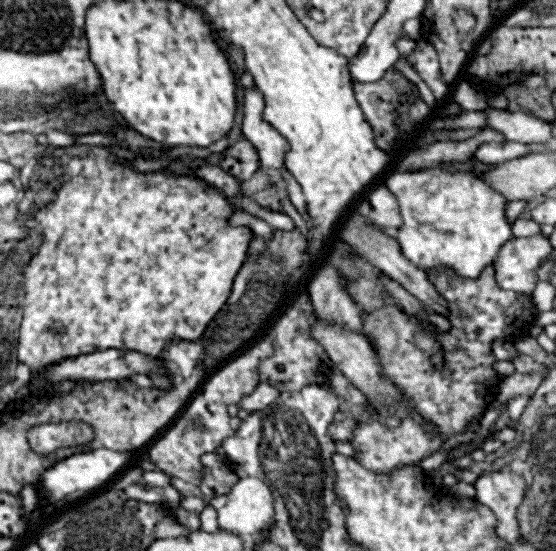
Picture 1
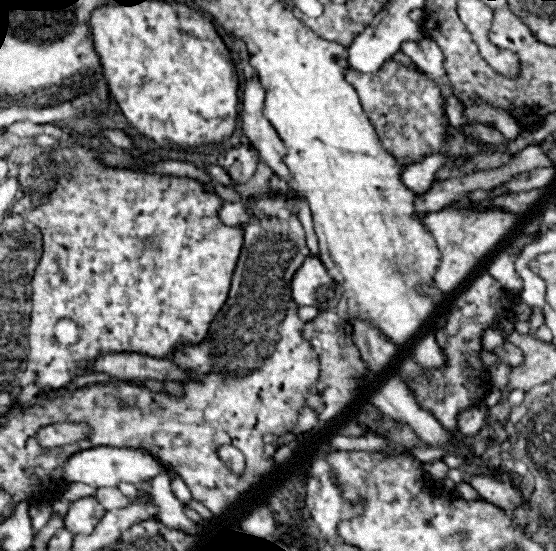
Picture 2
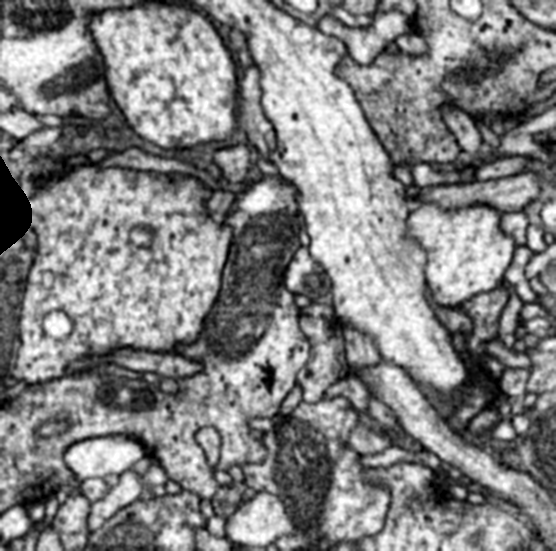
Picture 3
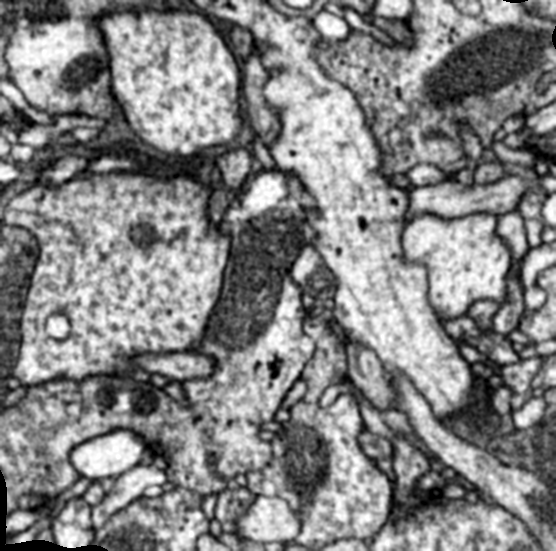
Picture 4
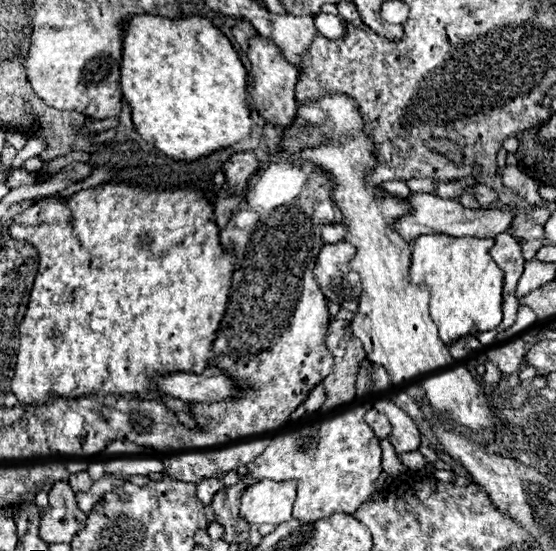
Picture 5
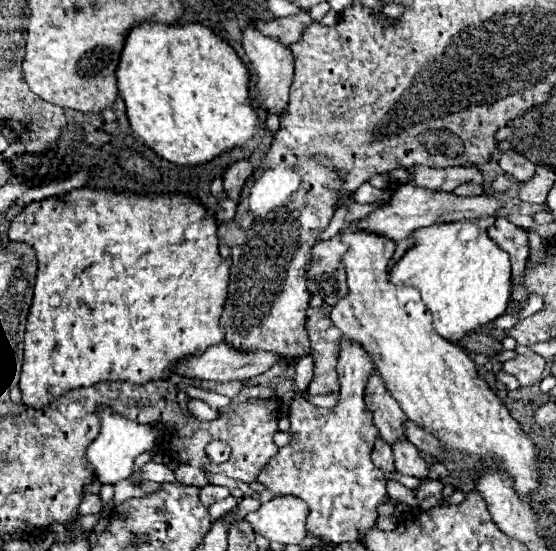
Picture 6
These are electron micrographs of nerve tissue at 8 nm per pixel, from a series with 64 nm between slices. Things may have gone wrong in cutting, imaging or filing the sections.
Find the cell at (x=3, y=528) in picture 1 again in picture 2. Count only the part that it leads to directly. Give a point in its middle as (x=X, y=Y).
(x=3, y=501)

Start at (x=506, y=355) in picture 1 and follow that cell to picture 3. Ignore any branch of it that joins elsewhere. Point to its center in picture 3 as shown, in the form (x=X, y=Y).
(x=510, y=320)

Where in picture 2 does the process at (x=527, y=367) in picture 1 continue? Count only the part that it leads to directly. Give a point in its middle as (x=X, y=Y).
(x=515, y=357)

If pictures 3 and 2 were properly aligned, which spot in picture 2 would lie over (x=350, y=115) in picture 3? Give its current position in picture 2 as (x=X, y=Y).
(x=356, y=120)

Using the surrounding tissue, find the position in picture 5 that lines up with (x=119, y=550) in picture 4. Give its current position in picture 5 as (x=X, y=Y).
(x=110, y=538)

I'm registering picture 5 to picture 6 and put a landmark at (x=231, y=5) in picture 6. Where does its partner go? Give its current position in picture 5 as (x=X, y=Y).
(x=234, y=4)

